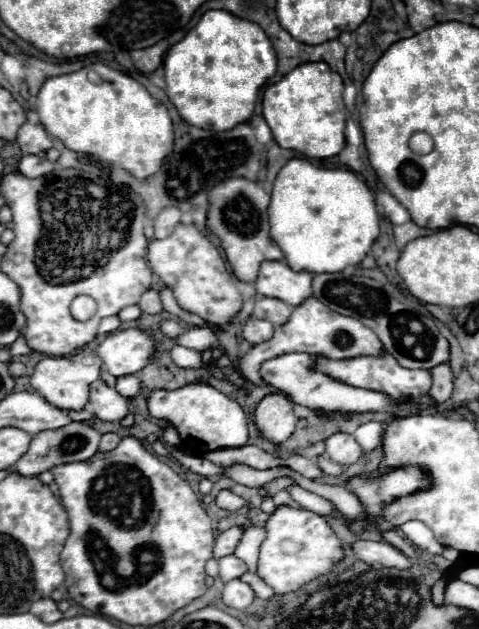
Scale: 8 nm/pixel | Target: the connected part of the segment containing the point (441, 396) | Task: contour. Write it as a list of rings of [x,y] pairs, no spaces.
[[[439,364],[435,368],[429,370],[431,372],[431,378],[433,378],[433,384],[431,384],[431,398],[437,402],[437,404],[443,404],[451,398],[451,390],[453,390],[453,374],[451,374],[451,368],[449,364]]]

